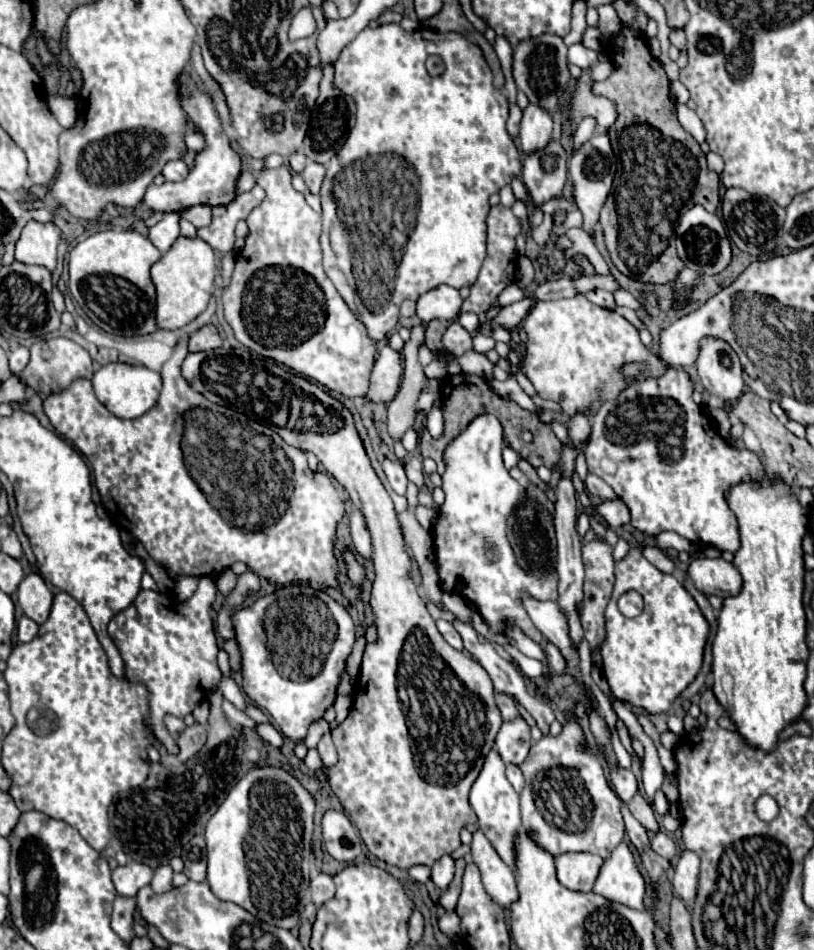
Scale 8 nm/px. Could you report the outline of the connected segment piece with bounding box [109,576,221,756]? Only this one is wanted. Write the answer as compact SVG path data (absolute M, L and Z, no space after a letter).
M211 577L200 578L202 595L196 592L187 601L179 602L155 591L141 591L129 611L123 609L109 621L109 637L125 661L125 675L131 683L147 685L153 733L172 756L178 754L178 747L162 726L163 715L185 717L221 679L217 667L219 647L211 619L211 607L218 590Z

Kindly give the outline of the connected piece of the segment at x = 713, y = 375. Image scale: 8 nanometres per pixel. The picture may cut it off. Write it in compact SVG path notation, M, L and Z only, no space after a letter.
M703 341L699 361L695 363L699 379L709 395L731 403L743 393L743 369L739 357L725 341Z

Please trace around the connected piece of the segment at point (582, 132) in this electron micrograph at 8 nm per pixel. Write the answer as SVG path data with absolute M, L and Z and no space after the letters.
M587 117L587 121L581 121L581 125L577 127L575 135L573 135L573 149L579 149L583 143L587 143L591 139L595 131L595 121L591 121L591 117Z

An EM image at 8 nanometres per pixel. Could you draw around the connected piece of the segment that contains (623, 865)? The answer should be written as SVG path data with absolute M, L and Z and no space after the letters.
M621 843L609 859L605 859L593 891L613 903L627 905L631 909L643 909L645 879L635 863L635 857L627 843Z

